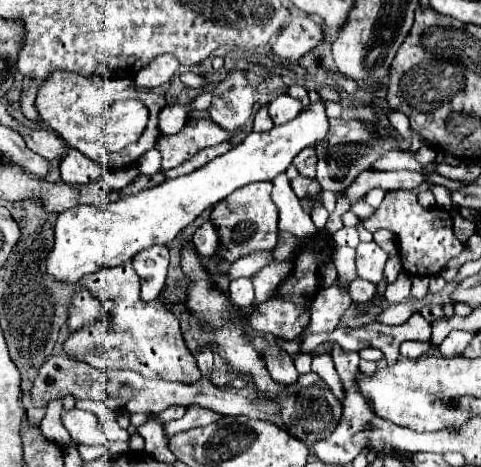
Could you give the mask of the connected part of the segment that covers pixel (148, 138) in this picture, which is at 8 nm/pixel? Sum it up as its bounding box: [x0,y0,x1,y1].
[36,72,166,168]

